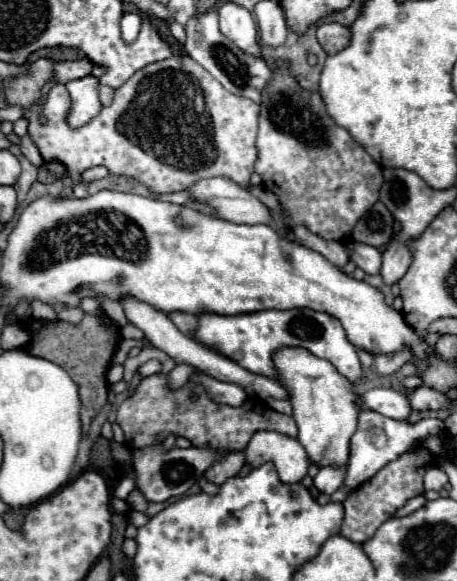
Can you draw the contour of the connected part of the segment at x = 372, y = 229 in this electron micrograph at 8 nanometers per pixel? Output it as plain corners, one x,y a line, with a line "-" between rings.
378,200
354,226
352,238
370,246
382,246
392,236
392,214

